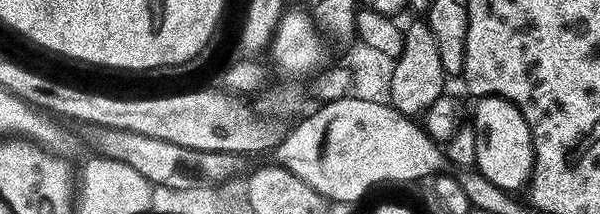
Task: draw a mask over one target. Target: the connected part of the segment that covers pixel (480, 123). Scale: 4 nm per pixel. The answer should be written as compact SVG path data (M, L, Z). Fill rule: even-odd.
M480 97L474 104L473 124L477 135L474 168L497 187L508 191L522 190L531 179L531 168L535 162L531 132L529 123L525 123L525 115L521 115L518 107L504 97Z

